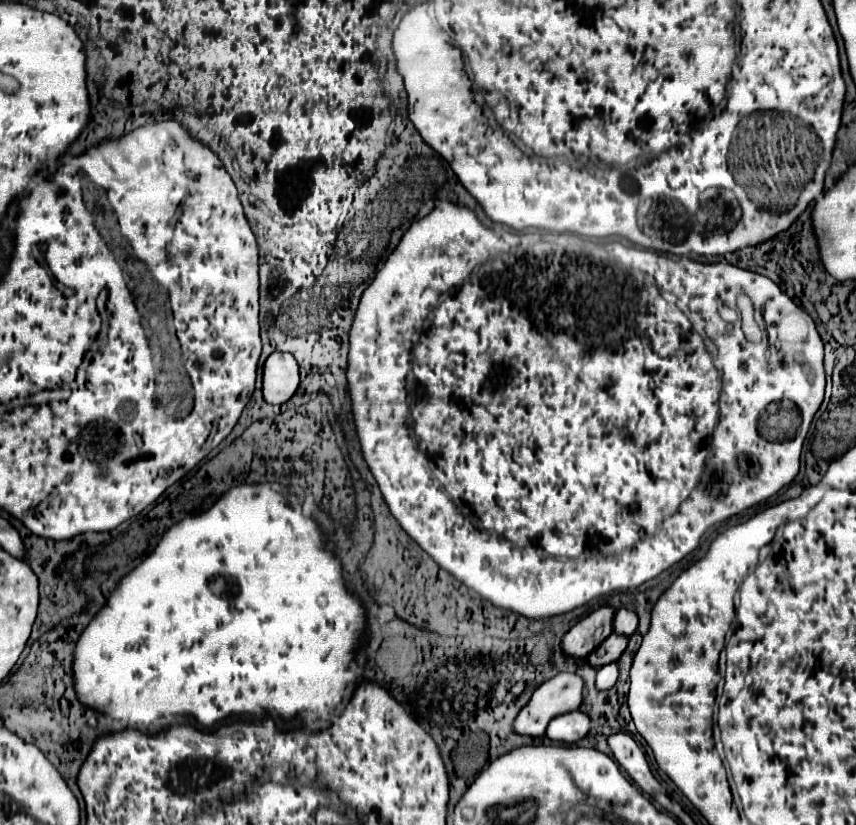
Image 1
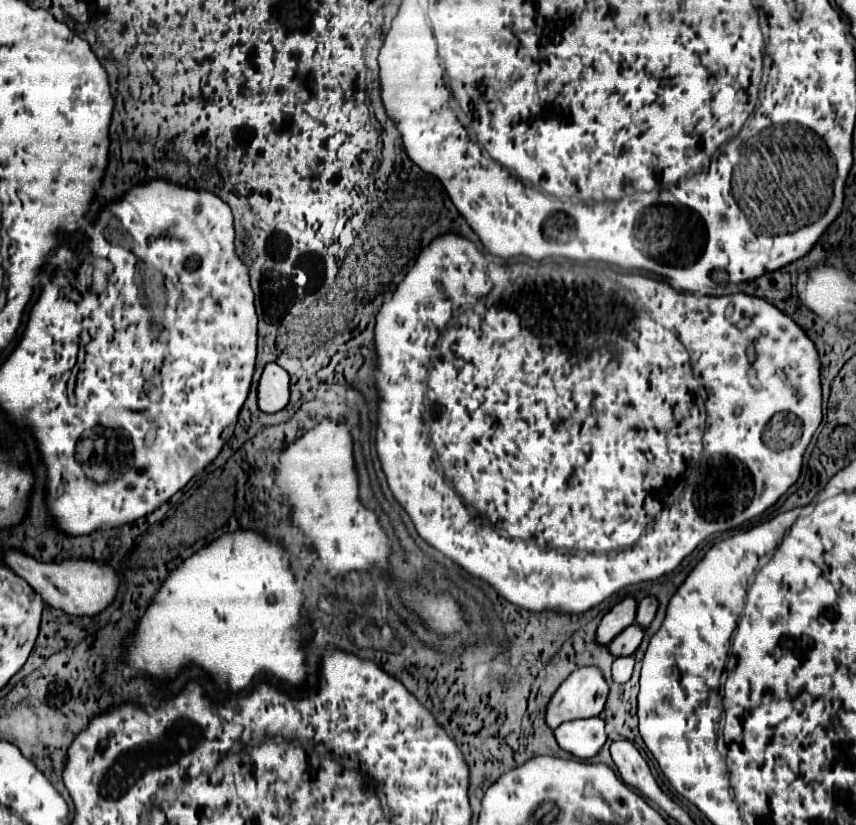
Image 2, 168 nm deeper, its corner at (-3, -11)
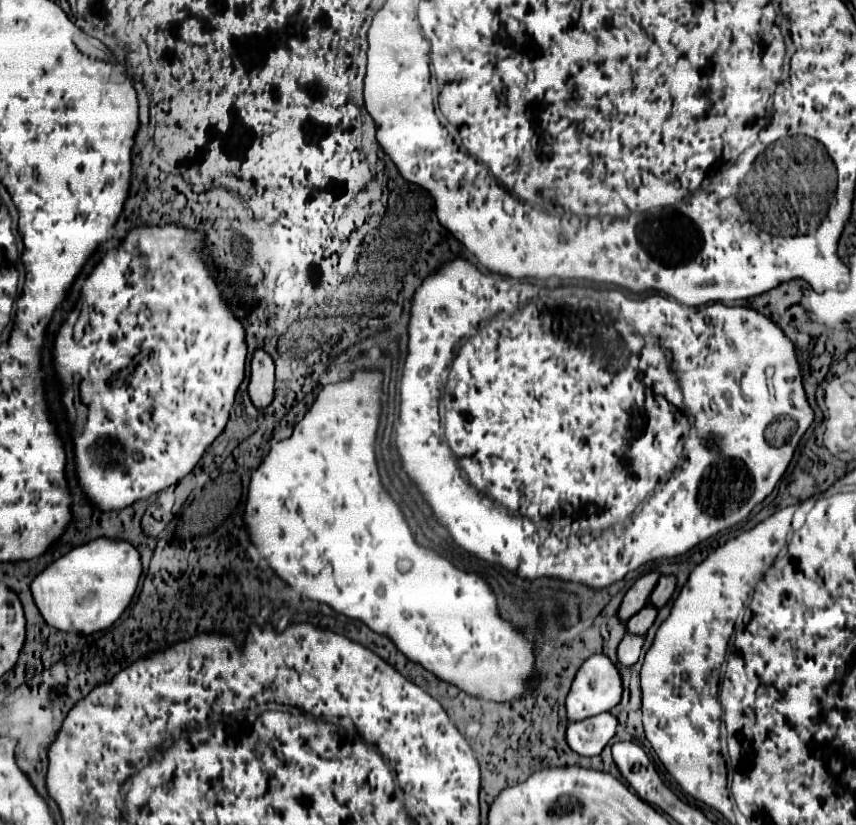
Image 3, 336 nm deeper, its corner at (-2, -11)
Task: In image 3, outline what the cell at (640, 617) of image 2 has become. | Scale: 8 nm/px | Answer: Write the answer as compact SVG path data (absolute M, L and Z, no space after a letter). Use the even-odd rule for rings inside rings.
M663 575L659 579L659 583L655 585L649 601L655 603L655 607L663 607L671 599L673 591L675 591L675 577L673 575Z

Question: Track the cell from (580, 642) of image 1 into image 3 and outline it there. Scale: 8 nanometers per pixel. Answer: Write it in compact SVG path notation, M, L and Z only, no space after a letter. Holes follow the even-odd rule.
M647 573L643 575L641 579L635 581L635 585L627 591L623 603L621 603L621 609L619 609L619 619L627 621L631 615L635 615L639 609L643 609L649 601L649 595L651 591L655 589L657 581L659 581L659 573Z

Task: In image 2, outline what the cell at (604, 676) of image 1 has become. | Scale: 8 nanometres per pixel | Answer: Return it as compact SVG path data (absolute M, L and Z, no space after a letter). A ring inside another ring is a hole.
M616 659L612 665L612 681L618 685L624 685L630 675L632 675L632 667L634 667L634 659Z

